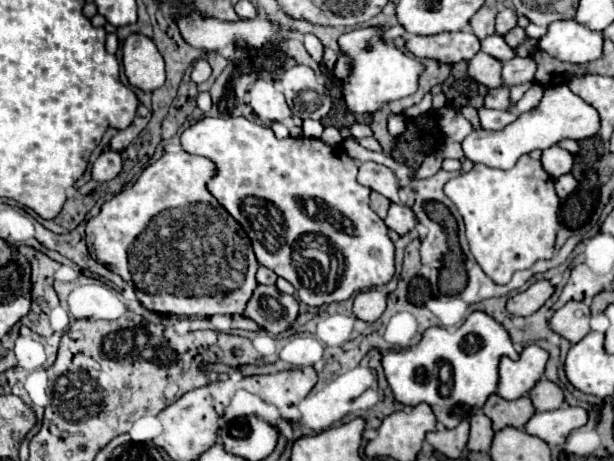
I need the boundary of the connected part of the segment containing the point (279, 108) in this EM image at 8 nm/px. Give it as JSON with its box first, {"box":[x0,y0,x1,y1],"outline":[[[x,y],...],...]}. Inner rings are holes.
{"box":[250,80,290,122],"outline":[[[256,80],[250,90],[250,106],[264,122],[282,122],[290,116],[284,94],[270,80]]]}

